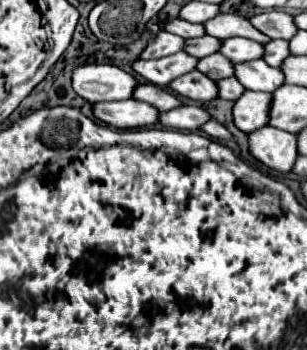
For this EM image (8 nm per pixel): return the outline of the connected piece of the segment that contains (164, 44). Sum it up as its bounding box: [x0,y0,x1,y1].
[139,32,183,60]

